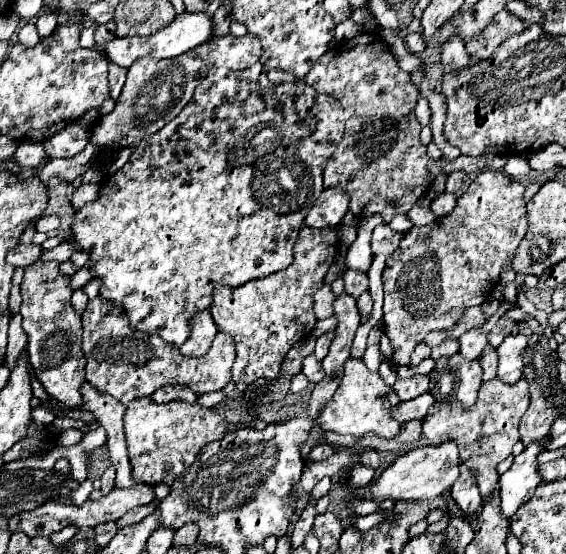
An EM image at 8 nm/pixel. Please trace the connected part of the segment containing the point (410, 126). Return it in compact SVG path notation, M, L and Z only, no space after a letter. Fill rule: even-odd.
M361 34L325 52L305 82L319 94L337 98L345 110L345 134L325 166L323 180L327 188L339 186L351 196L353 216L379 214L391 222L393 216L409 212L441 172L453 172L451 162L429 158L427 148L419 142L421 126L413 114L419 88L397 66L389 46L379 36Z

